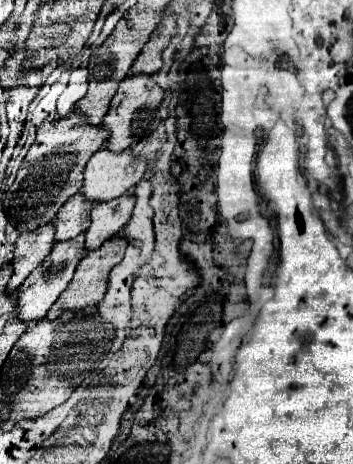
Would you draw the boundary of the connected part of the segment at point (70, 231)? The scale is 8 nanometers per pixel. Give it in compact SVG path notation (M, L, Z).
M75 194L75 198L69 198L53 222L55 240L69 240L85 232L91 222L89 212L91 212L91 202L87 202L81 194Z

